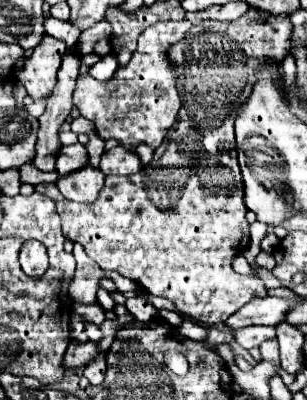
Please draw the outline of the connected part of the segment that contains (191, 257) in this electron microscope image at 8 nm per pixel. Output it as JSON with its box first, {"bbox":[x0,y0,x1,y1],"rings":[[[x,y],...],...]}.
{"bbox":[34,168,266,326],"rings":[[[146,168],[134,176],[106,176],[106,184],[94,204],[78,204],[62,198],[56,182],[38,184],[34,190],[44,196],[50,196],[58,204],[64,236],[72,242],[82,244],[86,254],[102,270],[106,272],[114,270],[134,280],[150,296],[162,296],[172,300],[184,314],[188,314],[192,320],[200,324],[216,326],[224,322],[228,316],[232,316],[236,310],[240,310],[244,304],[254,300],[258,294],[266,294],[266,288],[258,278],[240,276],[230,266],[230,260],[236,254],[244,252],[250,242],[248,232],[250,226],[246,222],[246,208],[240,194],[208,196],[208,190],[202,190],[202,186],[162,188],[162,178],[146,178]]]}

